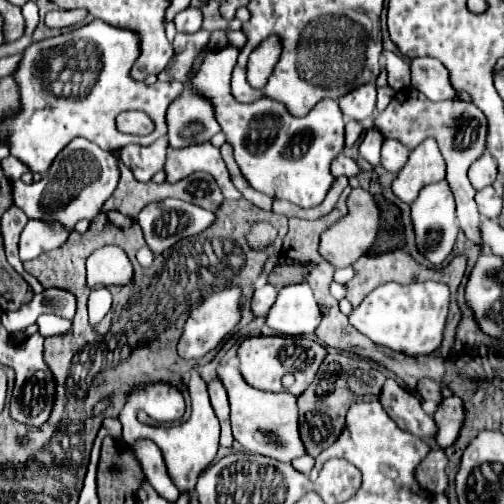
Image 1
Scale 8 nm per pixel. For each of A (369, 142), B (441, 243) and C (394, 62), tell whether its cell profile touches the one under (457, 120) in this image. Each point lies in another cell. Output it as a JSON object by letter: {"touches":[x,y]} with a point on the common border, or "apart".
{"A":{"touches":[380,132]},"B":{"touches":[454,201]},"C":{"touches":[404,88]}}

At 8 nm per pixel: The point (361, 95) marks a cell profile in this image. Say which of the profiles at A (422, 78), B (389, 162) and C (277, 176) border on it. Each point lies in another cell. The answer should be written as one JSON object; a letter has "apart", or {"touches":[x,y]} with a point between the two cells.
{"A":"apart","B":"apart","C":{"touches":[341,111]}}

